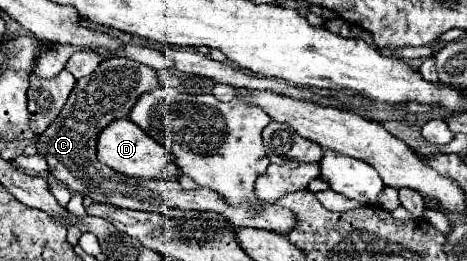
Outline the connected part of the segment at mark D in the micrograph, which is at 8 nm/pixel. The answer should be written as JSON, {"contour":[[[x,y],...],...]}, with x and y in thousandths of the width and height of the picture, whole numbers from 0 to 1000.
{"contour":[[[251,456],[246,471],[233,471],[221,494],[221,510],[212,517],[212,540],[208,540],[208,602],[221,632],[229,632],[255,663],[268,663],[276,678],[302,678],[302,686],[362,678],[362,686],[379,693],[392,670],[388,640],[379,640],[366,586],[353,579],[353,563],[345,548],[323,533],[276,456]]]}

